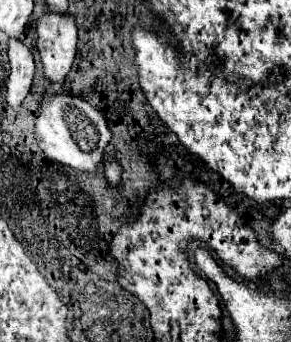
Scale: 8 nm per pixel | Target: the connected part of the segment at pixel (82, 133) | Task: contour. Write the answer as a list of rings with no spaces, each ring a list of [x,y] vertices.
[[[43,93],[35,119],[35,137],[39,147],[53,161],[65,163],[87,175],[97,175],[103,163],[103,149],[111,139],[105,117],[77,95],[49,95]]]

